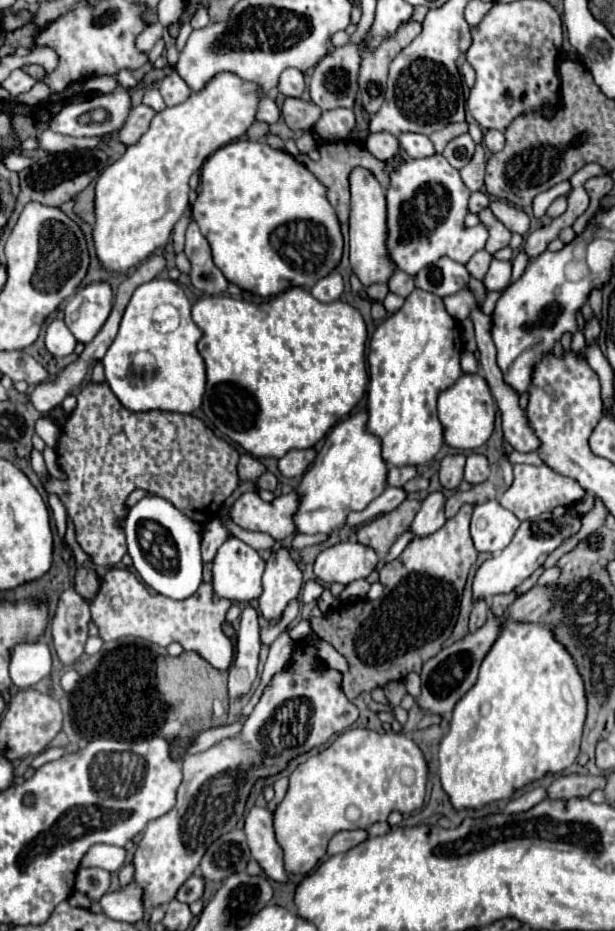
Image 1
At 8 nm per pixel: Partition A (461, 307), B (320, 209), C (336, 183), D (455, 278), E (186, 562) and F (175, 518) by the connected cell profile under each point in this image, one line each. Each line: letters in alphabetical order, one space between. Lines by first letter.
A
B
C
D
E F

